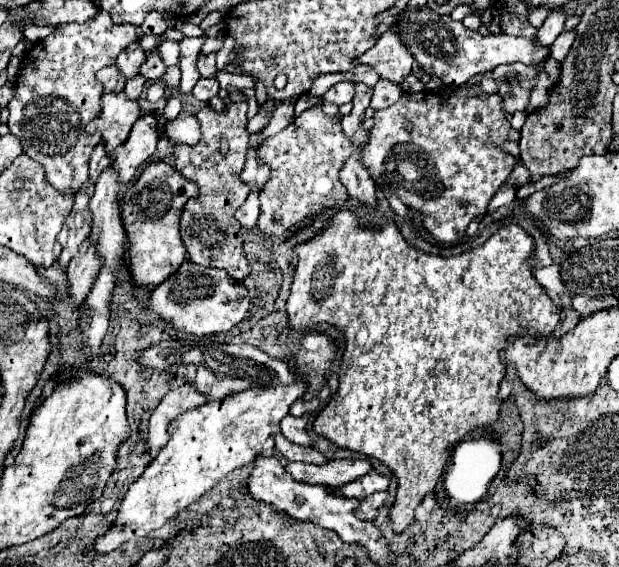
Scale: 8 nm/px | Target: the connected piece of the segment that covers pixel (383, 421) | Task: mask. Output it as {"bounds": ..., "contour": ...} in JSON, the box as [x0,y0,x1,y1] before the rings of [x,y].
{"bounds":[286,211,560,533],"contour":[[[338,211],[336,215],[332,215],[326,221],[324,229],[318,235],[314,235],[306,243],[296,245],[294,251],[298,253],[300,261],[298,261],[296,275],[294,275],[292,293],[286,301],[290,327],[292,329],[314,329],[320,323],[330,323],[330,325],[340,327],[346,335],[346,347],[344,347],[342,365],[340,365],[340,387],[332,395],[328,405],[318,413],[318,417],[314,421],[314,431],[318,435],[330,439],[332,443],[336,443],[342,449],[360,451],[368,457],[382,461],[384,465],[388,465],[394,471],[394,475],[398,477],[398,497],[392,507],[392,525],[394,525],[394,531],[402,533],[414,521],[414,509],[422,503],[422,499],[440,481],[446,461],[450,459],[452,441],[466,439],[470,433],[478,431],[478,427],[488,431],[490,425],[498,419],[498,411],[502,405],[502,399],[498,397],[498,389],[500,389],[500,381],[506,375],[502,353],[504,353],[508,339],[522,331],[536,331],[536,335],[540,335],[538,331],[542,331],[542,335],[550,335],[554,331],[556,323],[560,321],[560,309],[548,297],[546,289],[540,287],[540,283],[536,281],[536,277],[532,273],[532,265],[528,263],[528,259],[536,251],[534,239],[520,225],[506,225],[506,227],[500,227],[498,233],[494,233],[486,243],[482,243],[466,253],[460,253],[454,257],[434,257],[416,247],[410,247],[406,243],[406,239],[402,237],[400,229],[396,227],[394,219],[388,219],[386,225],[382,225],[382,227],[360,227],[358,215],[354,211]]]}

